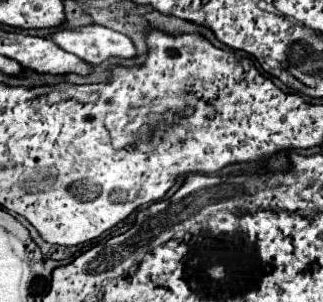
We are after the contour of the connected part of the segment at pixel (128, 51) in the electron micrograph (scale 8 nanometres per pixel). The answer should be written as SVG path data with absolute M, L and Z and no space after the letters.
M99 25L77 29L57 29L49 35L63 51L81 57L87 63L103 63L107 57L135 57L135 47L129 37Z

